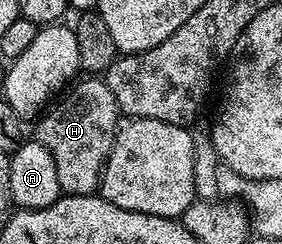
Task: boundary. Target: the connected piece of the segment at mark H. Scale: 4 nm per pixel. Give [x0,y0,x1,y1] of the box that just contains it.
[34,79,122,196]

